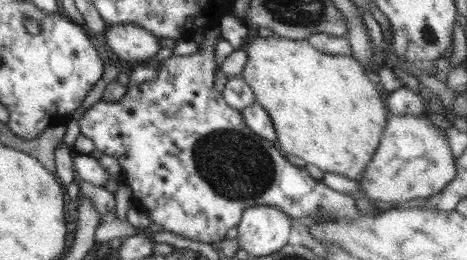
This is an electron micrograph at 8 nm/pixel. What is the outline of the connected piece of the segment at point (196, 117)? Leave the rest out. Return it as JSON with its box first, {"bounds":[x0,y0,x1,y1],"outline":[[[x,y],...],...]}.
{"bounds":[78,24,360,244],"outline":[[[219,24],[212,26],[204,34],[202,44],[199,51],[195,55],[172,56],[169,59],[162,61],[161,69],[158,71],[158,77],[152,82],[140,83],[136,87],[128,87],[127,93],[115,103],[107,103],[100,100],[93,105],[84,114],[78,123],[80,124],[80,134],[94,142],[95,149],[102,151],[106,155],[111,155],[118,159],[121,170],[123,171],[122,180],[130,187],[133,198],[133,204],[140,208],[153,223],[153,228],[158,230],[172,231],[176,235],[181,235],[183,238],[193,239],[194,241],[202,241],[202,243],[215,244],[219,243],[227,237],[229,229],[237,227],[241,221],[242,214],[250,207],[269,206],[277,208],[279,211],[286,213],[292,218],[303,219],[308,217],[308,214],[318,214],[318,216],[326,216],[326,214],[334,214],[334,218],[354,218],[360,214],[355,207],[355,200],[351,195],[344,195],[333,191],[326,186],[322,180],[314,179],[305,167],[293,165],[286,160],[285,155],[278,148],[276,143],[272,143],[254,133],[248,128],[244,122],[242,112],[229,107],[225,103],[223,96],[214,88],[215,76],[217,73],[217,65],[215,63],[215,45],[221,37],[221,29]]]}

